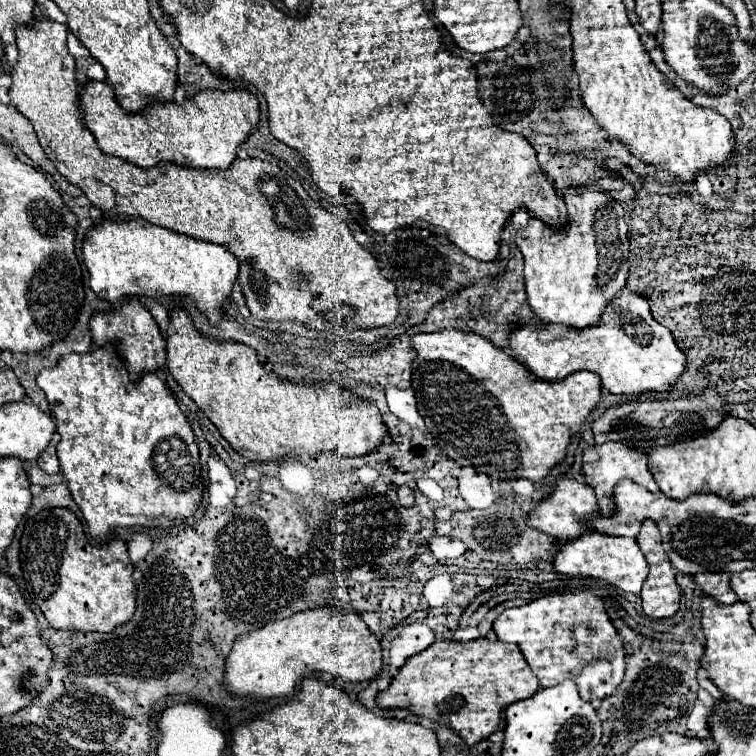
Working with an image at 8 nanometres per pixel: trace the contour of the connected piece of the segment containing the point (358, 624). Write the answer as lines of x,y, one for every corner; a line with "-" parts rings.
315,608
241,634
225,658
225,690
231,696
271,700
289,696
303,678
331,674
347,682
373,680
381,672
381,646
359,614
347,608

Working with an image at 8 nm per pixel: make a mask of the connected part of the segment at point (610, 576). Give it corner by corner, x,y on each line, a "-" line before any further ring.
589,532
589,534
583,534
581,538
575,538
573,542
563,544
563,548
555,556
553,566
555,566
555,572
559,574
599,578
631,594
641,592
641,586
645,584
645,578
649,574
647,560
641,554
635,538
609,536
609,534
599,534
599,532

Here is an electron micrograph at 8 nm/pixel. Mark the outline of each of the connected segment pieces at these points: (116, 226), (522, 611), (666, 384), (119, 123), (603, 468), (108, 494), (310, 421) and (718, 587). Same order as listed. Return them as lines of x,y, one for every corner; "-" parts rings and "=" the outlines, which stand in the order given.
143,218
129,222
103,220
97,224
83,242
83,262
89,270
91,290
107,302
113,304
125,296
189,298
211,326
223,320
239,274
239,262
225,246
193,240
153,226
=
543,596
525,606
503,610
493,622
501,642
519,646
541,688
573,680
585,702
609,698
625,672
623,640
613,628
599,596
=
623,288
607,306
601,324
599,326
591,326
591,328
583,328
583,330
575,330
575,328
567,328
567,326
541,326
541,328
525,328
525,330
515,330
511,334
509,346
515,350
517,360
521,364
527,364
527,368
539,376
541,380
547,382
559,382
563,378
567,378
569,374
577,372
577,370
589,370
589,372
597,372
601,378
601,384
607,392
611,394
667,394
673,390
677,378
683,374
685,364
687,364
687,356
685,352
677,346
677,342
673,340
671,332
661,326
649,312
649,304
645,298
641,298
639,294
=
87,82
81,94
85,124
93,132
99,148
109,156
119,156
135,166
151,168
161,162
187,168
229,168
237,160
237,150
247,142
259,124
257,98
245,90
199,92
187,98
183,106
153,104
141,114
127,114
115,100
109,82
=
605,442
601,446
593,446
593,448
587,448
583,452
583,474
585,474
585,480
589,486
593,486
595,494
597,494
597,500
599,500
599,508
601,508
601,514
605,518
611,518
615,514
615,506
613,506
613,488
617,486
617,482
621,482
623,478
629,478
633,482
637,482
639,486
645,486
649,492
653,494
661,494
657,482
653,480
653,474
649,470
649,458
641,452
635,452
631,450
629,446
625,444
619,444
619,442
=
93,344
87,354
69,354
55,368
41,370
37,376
61,436
57,446
61,472
69,480
71,496
89,524
91,538
101,544
111,538
115,528
153,528
157,518
167,518
169,522
191,518
205,494
199,448
173,394
157,374
143,374
137,384
127,380
121,372
121,360
111,346
99,348
=
183,310
169,316
167,368
231,448
251,462
279,462
329,450
337,450
347,458
367,456
387,434
377,406
357,398
335,382
317,386
285,382
265,370
253,348
201,336
=
699,572
695,574
695,584
701,588
701,592
705,592
707,596
715,598
717,602
723,604
733,604
737,602
735,592
729,586
729,574
707,574
707,572

